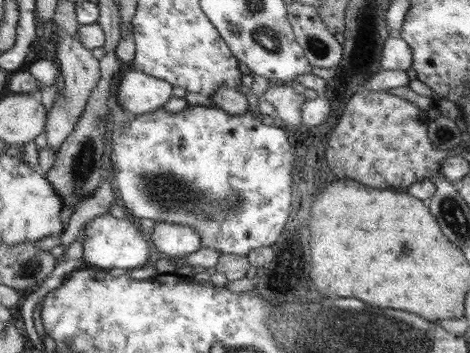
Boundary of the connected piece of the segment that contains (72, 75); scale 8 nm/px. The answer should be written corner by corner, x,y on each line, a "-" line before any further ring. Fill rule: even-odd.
60,26
56,28
59,36
57,47
54,49
57,53
56,62
63,74
63,83
65,88
62,94
57,95
49,117
46,119
46,135
48,149
57,151
61,144
67,139
67,136
74,130
79,116
83,113
91,91
97,86
100,78
99,60
95,59
92,50
87,49
78,39
73,38
65,29

